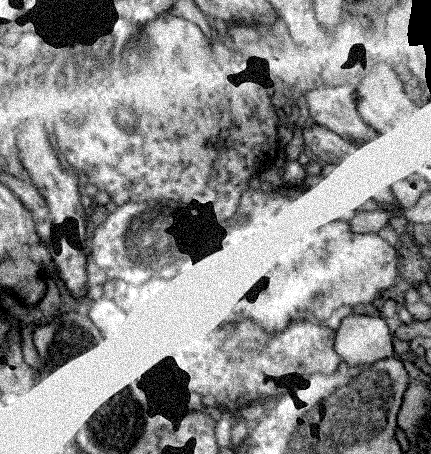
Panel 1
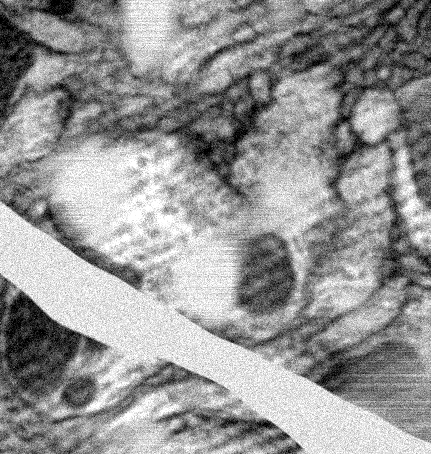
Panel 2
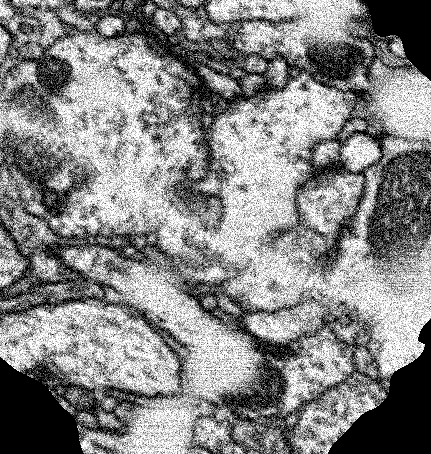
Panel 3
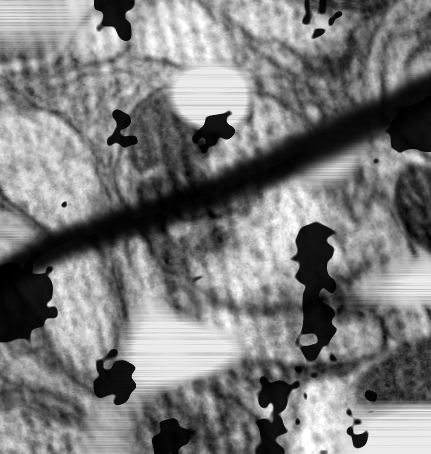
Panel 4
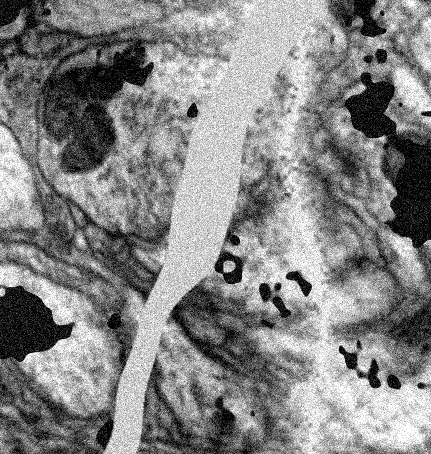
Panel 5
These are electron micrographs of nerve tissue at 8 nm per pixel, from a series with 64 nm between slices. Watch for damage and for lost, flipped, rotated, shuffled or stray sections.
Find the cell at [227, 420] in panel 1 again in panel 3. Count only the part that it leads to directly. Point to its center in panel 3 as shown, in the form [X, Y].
[347, 332]

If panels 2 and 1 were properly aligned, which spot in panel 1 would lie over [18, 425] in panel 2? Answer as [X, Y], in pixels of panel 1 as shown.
[21, 76]

